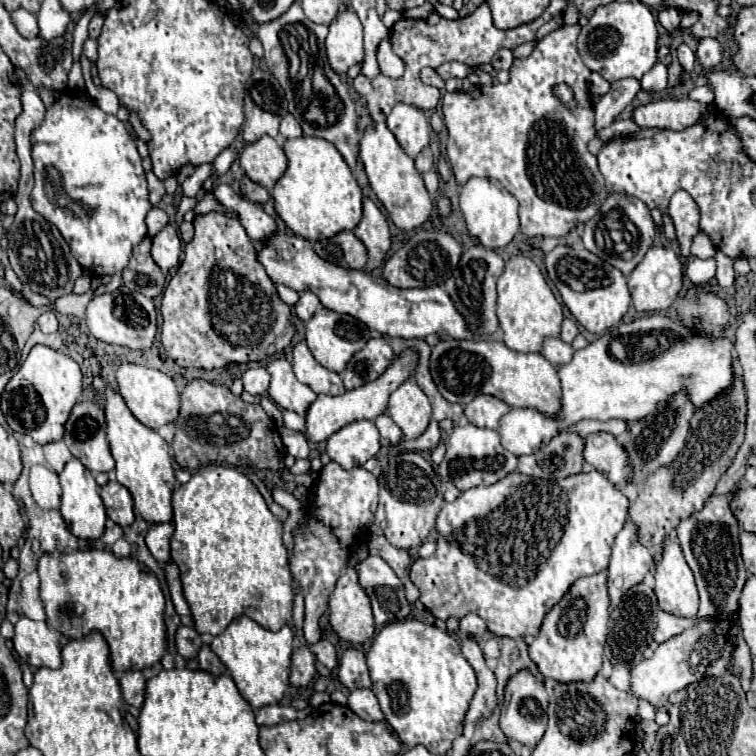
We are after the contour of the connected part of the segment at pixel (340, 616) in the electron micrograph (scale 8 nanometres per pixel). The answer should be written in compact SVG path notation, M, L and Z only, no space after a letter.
M353 567L345 569L343 575L339 577L335 591L329 595L329 625L333 631L347 643L353 645L363 645L373 639L375 635L375 623L373 623L373 613L371 613L371 603L365 591L357 583L357 573Z

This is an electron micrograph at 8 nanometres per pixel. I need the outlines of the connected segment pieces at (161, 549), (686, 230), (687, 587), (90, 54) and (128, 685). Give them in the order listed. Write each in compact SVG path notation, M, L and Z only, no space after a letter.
M157 523L149 529L149 533L145 537L151 555L159 563L169 561L169 539L171 539L171 535L173 535L173 525L171 523Z
M673 199L669 203L669 215L677 227L677 243L679 243L679 255L689 257L689 247L693 237L699 233L697 219L699 211L697 205L691 199Z
M669 543L663 549L663 559L655 569L655 595L659 607L675 617L695 617L699 609L695 579L679 543Z
M88 38L83 45L83 55L85 55L91 63L91 75L92 77L98 76L96 67L97 62L97 40Z
M127 671L119 679L119 685L121 685L121 693L123 693L123 699L125 699L127 705L133 705L133 707L141 707L143 705L145 677L143 677L141 671Z

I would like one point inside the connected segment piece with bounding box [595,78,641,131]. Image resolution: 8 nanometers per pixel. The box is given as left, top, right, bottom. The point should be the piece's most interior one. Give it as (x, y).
(622, 93)

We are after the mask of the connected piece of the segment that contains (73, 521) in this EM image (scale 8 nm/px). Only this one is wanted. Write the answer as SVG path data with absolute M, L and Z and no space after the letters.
M71 459L65 469L59 475L61 487L63 487L63 495L61 495L61 515L69 527L69 531L77 537L77 539L101 539L105 533L105 507L103 501L97 493L97 483L93 479L93 475L89 473L89 469L83 467L83 463L79 459Z

